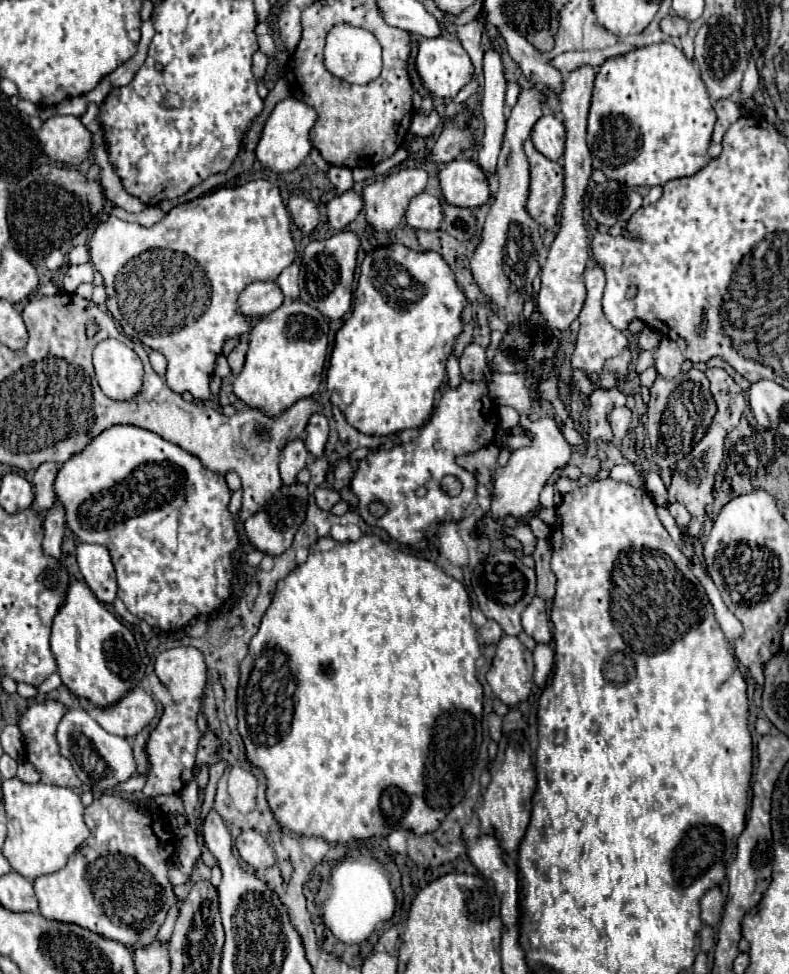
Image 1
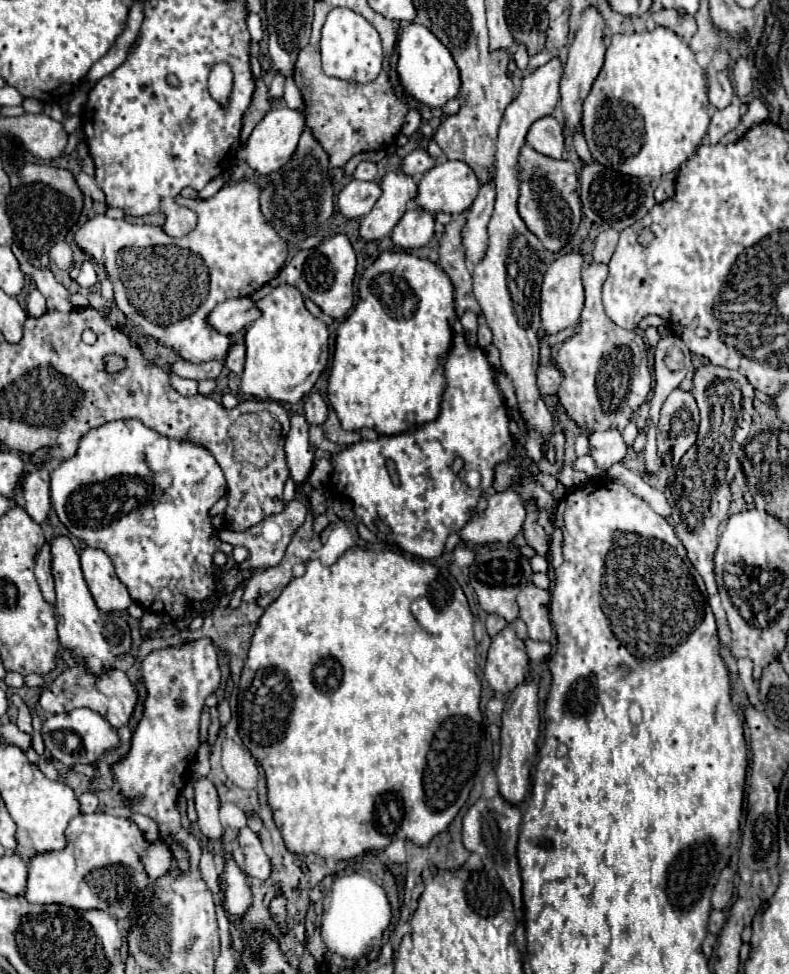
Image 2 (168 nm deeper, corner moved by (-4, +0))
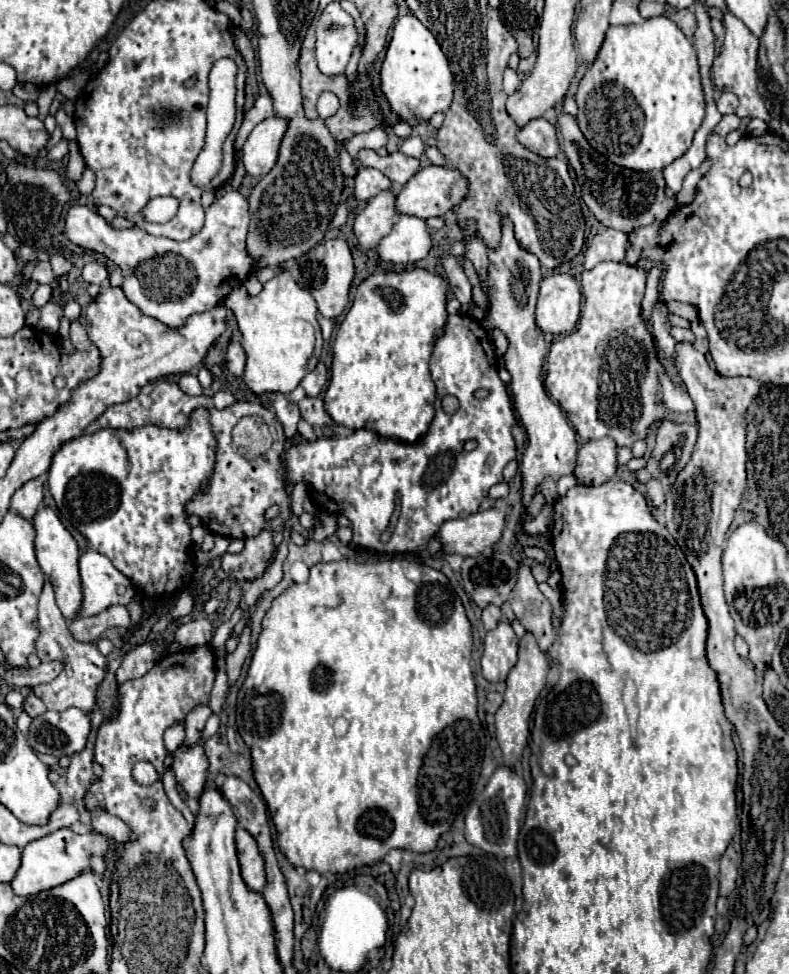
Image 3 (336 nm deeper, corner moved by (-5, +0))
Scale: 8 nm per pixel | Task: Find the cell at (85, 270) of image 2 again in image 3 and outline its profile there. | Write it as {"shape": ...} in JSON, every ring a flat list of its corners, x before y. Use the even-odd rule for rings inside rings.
{"shape":[[88,261,88,263,84,265,84,269,82,269,82,277,84,277,86,283,96,283,96,285,100,285,104,279,108,279,108,271,106,271,104,265,100,265,100,263,96,263,96,261]]}

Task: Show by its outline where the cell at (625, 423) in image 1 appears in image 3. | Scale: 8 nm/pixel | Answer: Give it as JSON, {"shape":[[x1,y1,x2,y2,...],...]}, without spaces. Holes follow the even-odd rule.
{"shape":[[610,437,588,441,578,451,574,477,582,485,600,485,616,475,618,447]]}

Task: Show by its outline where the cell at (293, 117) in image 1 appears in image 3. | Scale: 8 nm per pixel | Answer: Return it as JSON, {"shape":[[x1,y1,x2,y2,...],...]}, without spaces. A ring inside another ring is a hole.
{"shape":[[280,117,266,119,254,127,242,149,246,173,250,173,252,177,264,177,276,165,278,147,286,133,286,127,288,121]]}

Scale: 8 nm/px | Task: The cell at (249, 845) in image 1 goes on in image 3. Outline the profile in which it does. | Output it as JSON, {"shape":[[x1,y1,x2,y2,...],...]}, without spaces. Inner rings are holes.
{"shape":[[242,827,236,829,236,851,238,851,238,861,240,861,240,871,242,871,244,883,252,891,260,893,266,883,264,859,260,855,258,845,252,839,252,835,248,835,248,831,244,831]]}

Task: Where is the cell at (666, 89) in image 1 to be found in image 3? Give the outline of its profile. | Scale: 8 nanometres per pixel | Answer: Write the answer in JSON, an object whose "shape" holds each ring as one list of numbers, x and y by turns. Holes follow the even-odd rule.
{"shape":[[650,17,644,23,636,23,636,25,610,25,604,37,604,43,594,59,594,63,588,65,580,85,578,85,578,93,576,93,576,103,578,103,578,125,584,133,584,137,588,139,588,143,602,153,608,161,612,161,614,165,620,167,628,167,634,171,654,171,654,169,664,169,666,165,670,165,674,159,682,157,686,153,686,149,692,145,692,137,696,133,696,129,702,125,704,119,704,93,702,93,702,85,700,85,700,75,698,75,698,59,696,59,696,49,692,47,692,43,686,39,686,35,676,27,674,21,670,21,668,17]]}

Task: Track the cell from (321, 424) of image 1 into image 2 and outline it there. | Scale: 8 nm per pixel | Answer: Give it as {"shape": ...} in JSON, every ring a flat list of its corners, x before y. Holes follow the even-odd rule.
{"shape":[[311,393,305,397,305,417,313,427,319,427,327,421,327,405,319,393]]}

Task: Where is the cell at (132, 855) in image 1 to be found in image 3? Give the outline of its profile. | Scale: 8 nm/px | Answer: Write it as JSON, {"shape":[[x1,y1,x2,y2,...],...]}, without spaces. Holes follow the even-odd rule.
{"shape":[[58,829,56,833,36,839,22,849,22,863,14,879,10,881,10,887,16,895,28,897,44,889,58,887,66,883,68,879,80,875,84,869,90,869,94,873,104,873,104,853,108,853,108,847,110,847,108,837,98,835,94,831,86,835,78,835,78,833,72,833,70,829]]}

